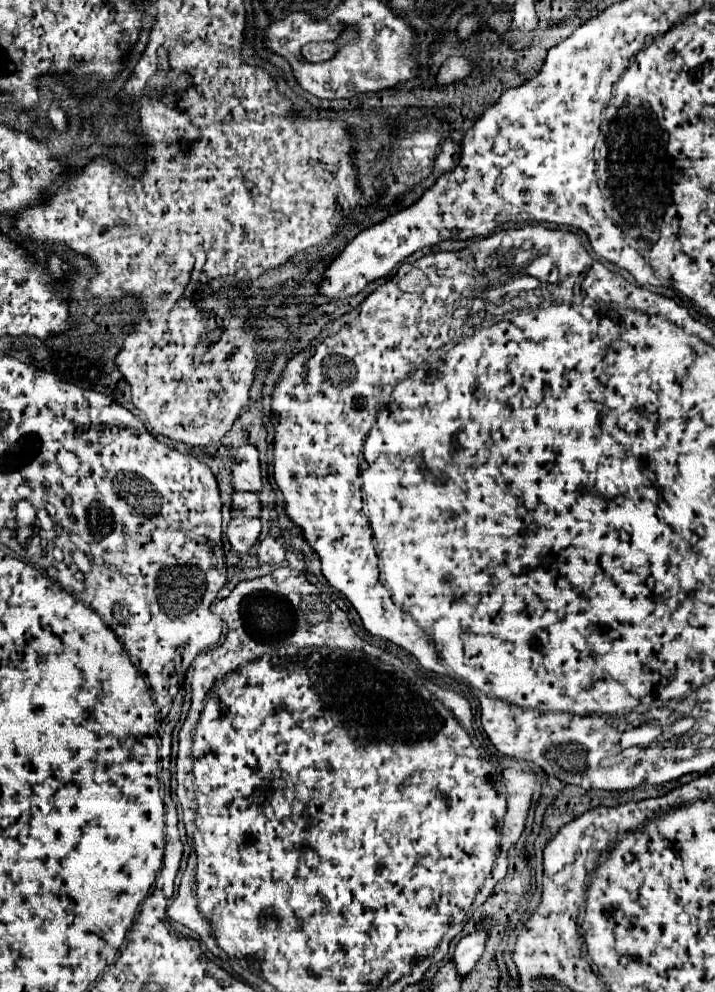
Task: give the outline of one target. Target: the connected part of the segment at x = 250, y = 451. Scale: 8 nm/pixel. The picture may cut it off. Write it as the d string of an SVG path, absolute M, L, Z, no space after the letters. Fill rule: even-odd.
M253 444L239 446L233 458L233 488L243 492L259 492L261 490L261 464L259 452Z

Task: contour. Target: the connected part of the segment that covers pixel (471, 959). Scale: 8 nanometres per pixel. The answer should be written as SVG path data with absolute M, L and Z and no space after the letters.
M475 930L457 942L453 960L455 960L457 972L461 976L467 976L473 970L473 966L477 964L477 960L483 954L487 938L489 938L489 930Z

